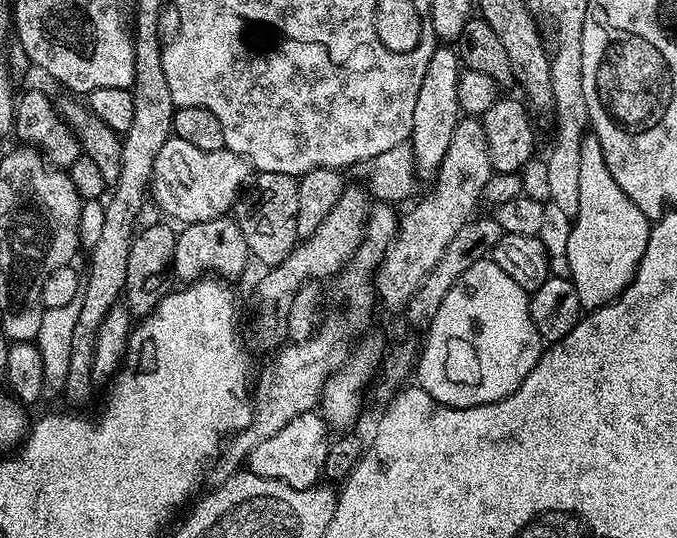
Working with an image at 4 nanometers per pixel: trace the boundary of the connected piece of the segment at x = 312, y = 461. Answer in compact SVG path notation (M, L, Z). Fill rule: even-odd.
M319 411L298 414L294 422L282 426L278 434L259 440L248 457L247 467L262 478L280 480L292 488L314 488L321 483L326 462L326 450L330 443L329 425Z

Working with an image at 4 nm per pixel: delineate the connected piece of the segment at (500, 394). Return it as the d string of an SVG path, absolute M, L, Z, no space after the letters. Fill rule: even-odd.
M485 258L474 262L474 266L470 266L470 270L454 282L446 298L442 298L438 314L430 317L428 341L422 344L415 370L419 387L427 390L438 403L451 408L496 404L514 394L530 370L534 370L542 351L540 335L530 318L529 299L529 293L518 286L518 282L514 282L514 278L510 278L510 274L506 274L506 270L502 270L495 260Z

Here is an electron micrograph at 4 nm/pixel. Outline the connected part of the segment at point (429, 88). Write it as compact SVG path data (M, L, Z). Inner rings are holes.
M438 46L427 63L426 73L419 86L417 101L414 104L413 125L411 126L410 143L415 154L417 169L424 172L435 171L440 166L450 140L454 134L454 126L460 119L457 102L457 82L460 80L462 66L455 49L448 46Z

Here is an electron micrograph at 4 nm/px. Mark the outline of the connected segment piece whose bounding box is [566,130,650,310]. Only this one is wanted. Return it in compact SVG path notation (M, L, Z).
M591 130L585 131L580 138L580 157L578 158L578 210L571 221L569 241L566 247L569 274L574 286L578 290L578 302L581 309L591 310L618 299L626 290L628 283L636 277L638 262L642 262L642 254L646 252L646 242L650 231L650 217L642 214L630 198L614 182L614 174L606 166L602 154L601 143Z

